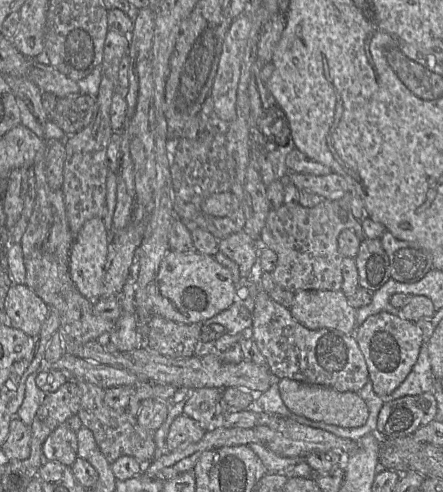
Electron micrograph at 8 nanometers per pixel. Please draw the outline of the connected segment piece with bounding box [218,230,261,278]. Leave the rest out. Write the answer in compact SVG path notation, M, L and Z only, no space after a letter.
M245 230L230 234L218 241L218 249L225 256L237 263L242 278L249 277L251 269L257 261L261 244Z

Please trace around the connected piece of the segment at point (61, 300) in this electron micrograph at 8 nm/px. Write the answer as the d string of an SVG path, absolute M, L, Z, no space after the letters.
M38 153L31 165L35 179L33 211L20 241L26 269L26 285L60 316L60 333L65 353L75 353L89 341L97 341L104 332L110 332L115 322L93 313L93 302L80 294L69 275L69 252L73 236L69 228L62 189L50 188L46 178L45 153Z

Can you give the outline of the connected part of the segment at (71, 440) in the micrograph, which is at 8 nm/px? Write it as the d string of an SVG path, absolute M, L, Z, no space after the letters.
M67 422L62 423L47 437L42 451L45 460L57 461L71 467L78 457L77 433Z

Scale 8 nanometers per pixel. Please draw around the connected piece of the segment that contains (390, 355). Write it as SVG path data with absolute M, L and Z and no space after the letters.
M380 312L369 316L356 328L353 335L365 359L374 392L380 397L391 395L417 361L423 344L419 329L410 320L388 312Z

